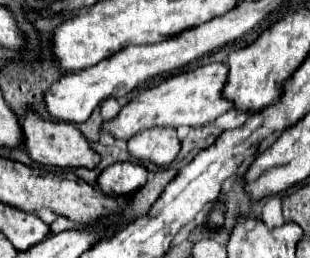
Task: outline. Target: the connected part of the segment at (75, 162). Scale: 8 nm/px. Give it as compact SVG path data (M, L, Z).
M28 114L26 120L22 122L22 130L24 130L24 150L38 164L58 168L88 168L88 170L94 170L100 164L100 154L92 150L84 134L74 124L42 120L34 114Z

